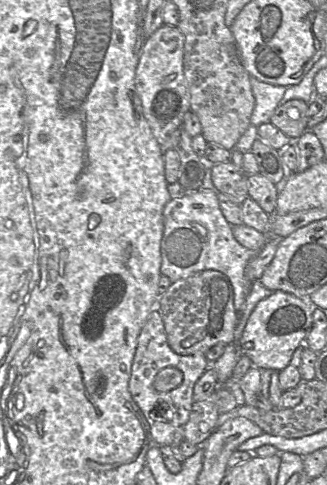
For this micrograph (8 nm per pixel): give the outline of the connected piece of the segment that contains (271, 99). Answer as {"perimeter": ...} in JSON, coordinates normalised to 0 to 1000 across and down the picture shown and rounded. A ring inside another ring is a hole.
{"perimeter":[[[765,157],[765,171],[780,202],[780,221],[765,252],[774,260],[792,262],[798,256],[826,252],[826,243],[856,216],[878,179],[810,171],[774,157]]]}

